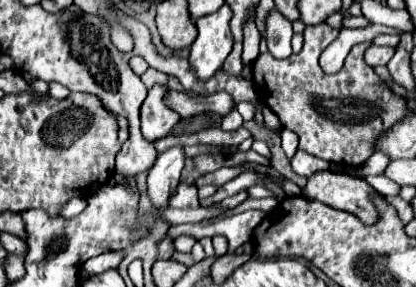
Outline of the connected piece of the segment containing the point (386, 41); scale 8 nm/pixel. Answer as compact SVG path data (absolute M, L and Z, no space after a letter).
M377 34L371 40L373 46L397 46L399 44L399 36L397 34Z

